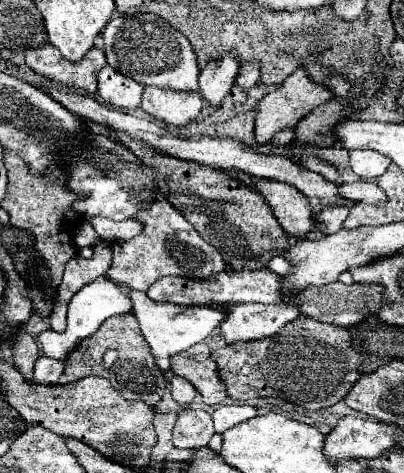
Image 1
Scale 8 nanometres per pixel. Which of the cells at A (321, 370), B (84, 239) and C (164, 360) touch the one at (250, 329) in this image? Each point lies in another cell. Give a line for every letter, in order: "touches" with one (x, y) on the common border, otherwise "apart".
A: touches (266, 337)
B: apart
C: touches (223, 319)

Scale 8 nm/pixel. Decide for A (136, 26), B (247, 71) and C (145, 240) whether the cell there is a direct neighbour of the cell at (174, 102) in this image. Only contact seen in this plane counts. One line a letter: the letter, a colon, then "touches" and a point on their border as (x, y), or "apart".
A: touches (170, 90)
B: apart
C: apart

